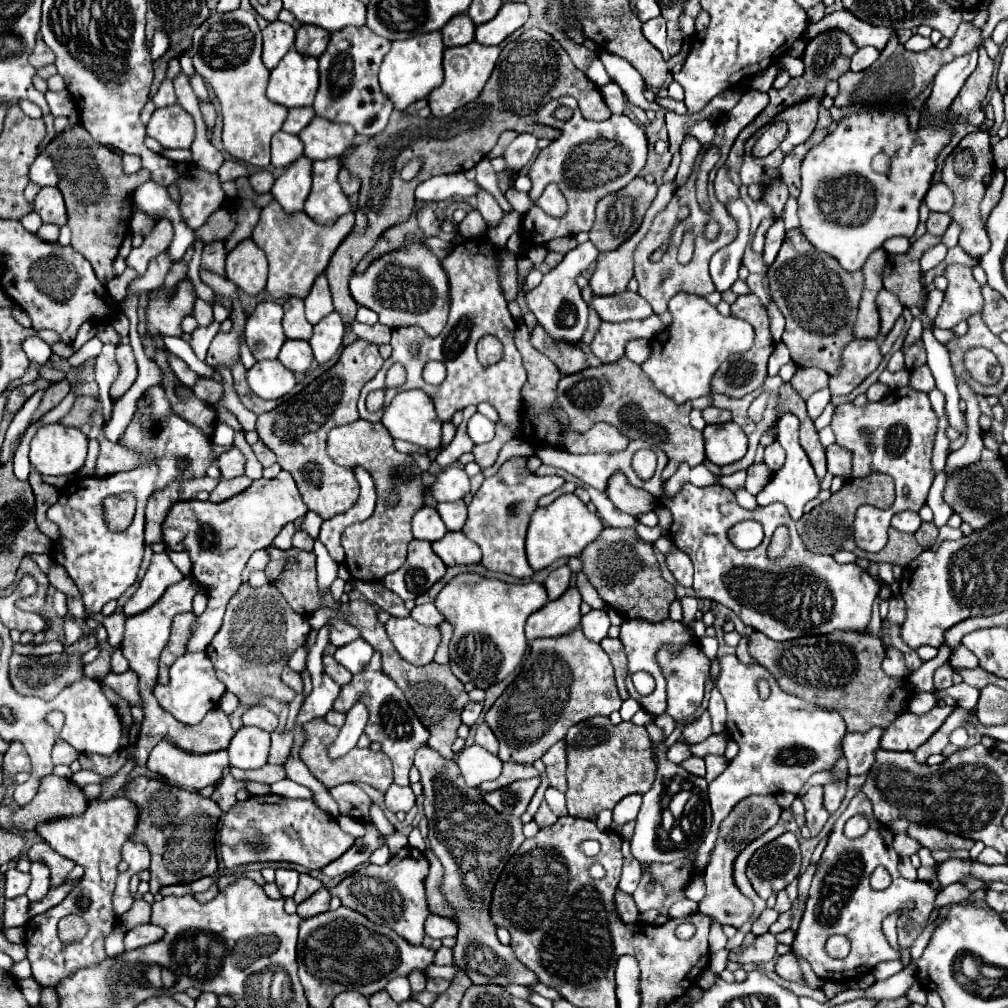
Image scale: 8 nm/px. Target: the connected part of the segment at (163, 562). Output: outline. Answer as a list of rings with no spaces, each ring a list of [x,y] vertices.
[[[166,552],[154,554],[152,564],[142,578],[138,590],[134,596],[124,604],[124,614],[126,616],[136,616],[144,610],[148,610],[154,602],[160,600],[160,596],[166,592],[168,586],[176,584],[182,580],[182,572],[174,566],[174,562],[168,558]]]

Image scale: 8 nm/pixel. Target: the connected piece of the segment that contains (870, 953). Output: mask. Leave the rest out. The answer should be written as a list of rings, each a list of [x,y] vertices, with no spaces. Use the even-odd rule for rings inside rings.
[[[838,818],[834,824],[828,846],[818,862],[818,868],[816,868],[816,874],[814,874],[814,880],[812,880],[812,886],[808,892],[806,910],[804,910],[796,940],[792,944],[794,952],[802,954],[810,962],[812,970],[822,980],[828,978],[834,982],[848,982],[852,978],[858,978],[864,972],[870,972],[878,962],[898,960],[900,950],[896,950],[888,944],[888,940],[882,932],[882,920],[886,916],[890,916],[892,912],[896,912],[906,900],[914,900],[916,908],[912,912],[902,914],[900,922],[898,922],[898,948],[910,948],[914,944],[914,940],[920,936],[920,932],[924,930],[924,926],[932,914],[932,906],[934,906],[934,898],[936,898],[936,892],[930,888],[930,884],[918,882],[918,880],[910,882],[900,876],[900,872],[898,872],[900,856],[890,846],[892,834],[886,832],[886,840],[884,840],[884,826],[880,822],[876,822],[876,830],[868,830],[864,836],[850,840],[844,836],[846,820],[848,818]],[[878,864],[882,864],[892,876],[892,886],[882,892],[872,890],[868,884],[870,874],[874,872],[874,868]],[[908,922],[914,922],[912,930],[906,930]],[[834,934],[844,934],[852,942],[850,954],[842,960],[830,958],[824,948],[826,940]]]

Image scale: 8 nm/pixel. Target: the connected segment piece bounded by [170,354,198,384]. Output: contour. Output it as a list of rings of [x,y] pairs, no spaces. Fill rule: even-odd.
[[[170,354],[170,366],[172,366],[172,370],[174,370],[174,374],[178,376],[180,382],[188,382],[188,384],[194,384],[196,382],[198,374],[194,374],[178,356]]]

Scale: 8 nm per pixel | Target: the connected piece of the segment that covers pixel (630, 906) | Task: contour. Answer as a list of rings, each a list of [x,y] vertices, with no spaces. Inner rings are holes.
[[[616,890],[614,902],[616,902],[616,912],[618,912],[618,916],[620,916],[624,922],[628,922],[628,924],[638,922],[638,916],[640,916],[640,914],[638,914],[638,908],[636,908],[632,896],[628,896],[628,894],[622,892],[622,890]]]

